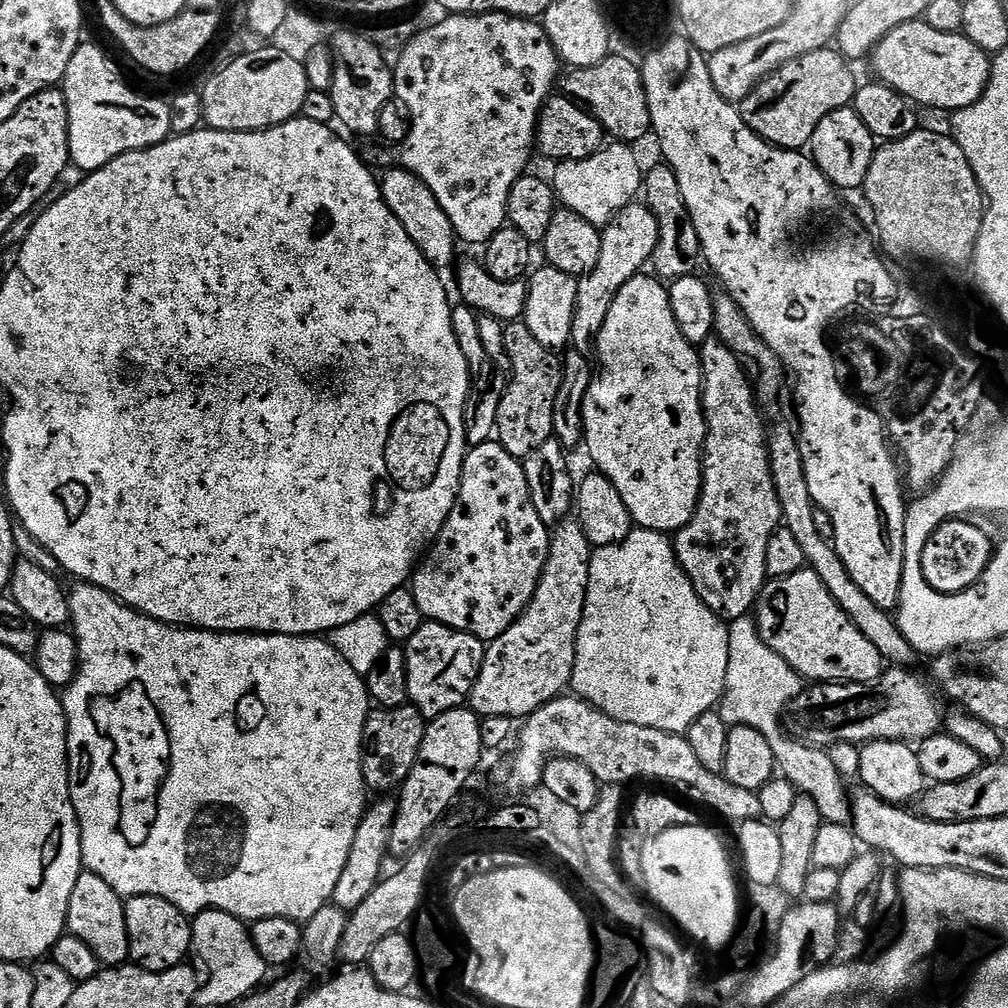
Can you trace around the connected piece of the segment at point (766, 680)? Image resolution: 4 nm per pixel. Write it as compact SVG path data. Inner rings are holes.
M751 615L728 624L728 665L724 691L720 693L718 705L720 717L729 726L758 730L758 734L770 742L770 750L774 750L779 775L789 780L797 793L812 798L824 818L847 817L850 812L850 794L844 790L845 781L830 762L827 751L823 747L793 738L782 723L784 709L798 695L801 687L800 673L793 670L770 646L766 646Z

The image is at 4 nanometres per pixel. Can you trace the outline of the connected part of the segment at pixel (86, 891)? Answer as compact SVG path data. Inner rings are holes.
M87 870L81 871L78 882L74 882L74 894L70 894L68 907L67 931L77 936L99 958L101 965L119 966L129 963L128 931L126 930L125 897L116 893L110 882L100 878L98 874Z

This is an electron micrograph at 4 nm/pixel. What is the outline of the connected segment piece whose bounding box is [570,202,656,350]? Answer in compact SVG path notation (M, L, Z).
M633 202L617 212L609 224L603 225L600 233L600 252L596 256L596 264L585 276L578 280L578 302L574 310L574 326L572 327L571 347L584 350L595 341L602 330L602 322L606 322L606 314L618 290L635 276L641 275L640 268L649 263L656 245L656 219L654 214L640 202Z

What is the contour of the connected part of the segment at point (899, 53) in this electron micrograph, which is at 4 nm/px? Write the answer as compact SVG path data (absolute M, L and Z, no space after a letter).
M923 19L898 25L882 37L871 53L870 61L883 83L901 92L917 106L945 108L948 114L977 100L988 85L989 53L983 52L960 32L934 30Z

